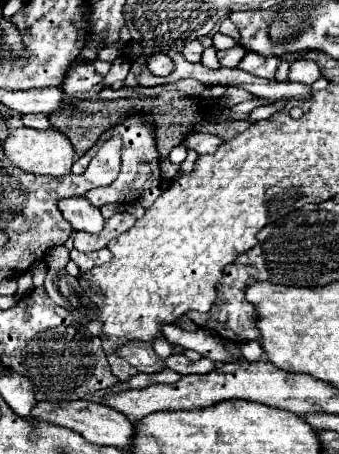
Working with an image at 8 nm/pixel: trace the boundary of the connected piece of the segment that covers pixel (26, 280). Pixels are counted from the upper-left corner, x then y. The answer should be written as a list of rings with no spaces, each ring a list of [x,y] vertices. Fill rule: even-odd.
[[[30,271],[22,274],[22,276],[19,276],[17,278],[17,285],[18,285],[18,289],[17,289],[17,294],[20,297],[24,297],[27,294],[29,294],[33,289],[33,277],[32,277],[32,273]]]

